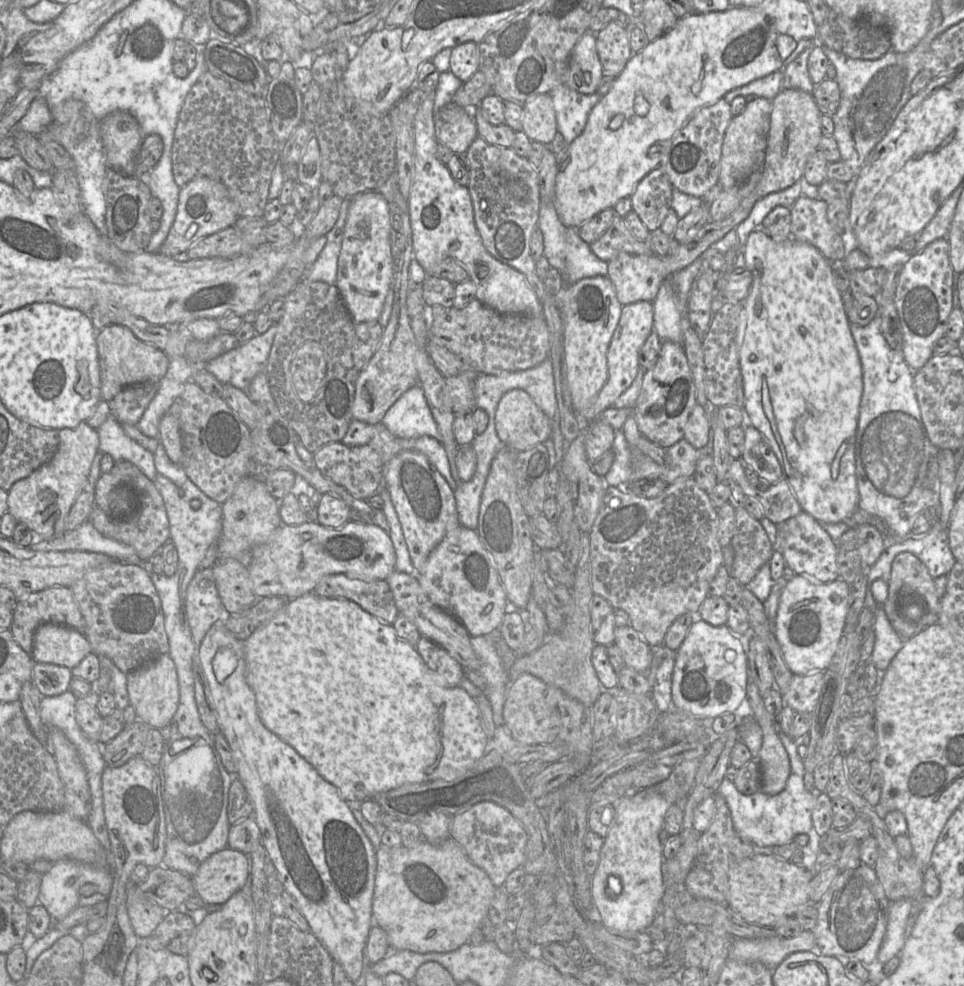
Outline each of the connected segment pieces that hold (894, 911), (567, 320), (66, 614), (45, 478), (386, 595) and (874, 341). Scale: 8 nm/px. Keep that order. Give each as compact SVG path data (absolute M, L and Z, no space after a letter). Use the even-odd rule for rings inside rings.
M908 898L889 903L886 933L877 954L877 960L883 965L899 955L905 945L906 925L912 906L913 900Z
M608 276L582 278L574 284L567 284L560 292L554 294L559 301L559 310L563 321L565 360L567 381L573 408L580 413L590 407L608 377L607 352L613 332L619 322L622 304L618 301L613 283Z
M53 586L33 592L16 602L13 608L13 621L9 627L14 640L26 652L31 653L35 630L43 623L67 626L84 634L85 620L70 587Z
M86 422L75 428L58 430L59 446L49 462L28 477L15 482L8 490L8 512L17 523L26 524L38 539L50 540L64 532L64 521L89 477L95 455L99 452L96 429Z
M344 573L323 577L314 594L322 598L346 598L387 624L393 624L398 610L386 580L365 579Z
M875 316L866 326L850 323L861 361L863 393L860 402L855 439L856 479L859 493L858 509L878 517L887 526L888 542L903 540L911 535L914 519L931 505L940 505L939 489L924 488L928 463L938 449L928 438L922 421L919 403L914 389L914 371L906 363L902 350L892 349L881 331L882 319Z

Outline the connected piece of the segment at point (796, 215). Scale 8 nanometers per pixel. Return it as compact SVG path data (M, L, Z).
M806 190L792 206L791 236L797 241L813 245L831 263L841 263L846 255L844 236L830 224L827 217L828 203L819 198L814 190Z

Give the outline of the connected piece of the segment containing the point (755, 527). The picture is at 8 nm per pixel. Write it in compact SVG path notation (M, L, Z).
M744 507L735 508L735 511L736 527L730 543L734 551L734 559L729 575L746 586L755 577L759 569L770 561L774 546L759 520L755 519Z

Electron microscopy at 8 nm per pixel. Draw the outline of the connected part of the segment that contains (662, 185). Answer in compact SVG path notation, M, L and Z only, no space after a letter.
M660 165L645 175L631 194L632 210L650 232L659 229L672 203L673 185Z

